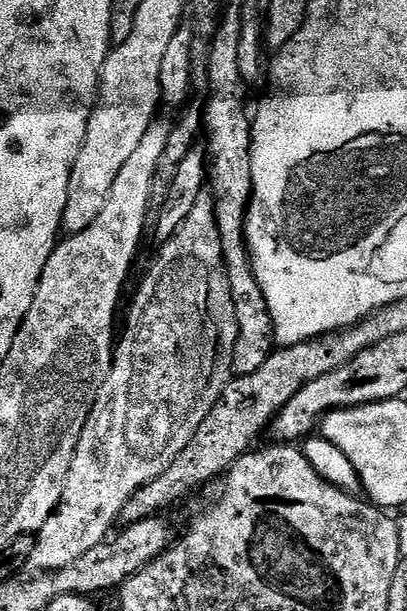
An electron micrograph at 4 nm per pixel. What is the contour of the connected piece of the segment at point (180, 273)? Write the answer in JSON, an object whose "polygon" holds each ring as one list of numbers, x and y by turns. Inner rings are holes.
{"polygon":[[208,191,199,194,199,202,195,202,195,207,191,209,191,214,179,226,179,230,170,238,164,241,161,246,161,253,154,260,149,268,149,273,142,280,137,288,137,293,133,296,133,305,129,308,129,317,125,320,125,333,120,333,115,344,113,354,113,365,111,374,103,382,99,394,95,398,95,406,87,418,87,426,83,426,83,434,79,438,79,446,75,450,75,458,71,458,71,470,67,470,67,482,63,486,63,494,57,509,43,522,43,526,35,533,35,554,31,554,29,568,37,572,54,572,63,566,71,566,75,558,83,558,91,546,99,546,114,531,113,523,116,525,121,519,123,506,135,495,140,488,146,488,163,470,187,450,187,442,195,438,199,426,211,414,211,410,219,402,223,390,228,386,231,377,235,372,235,351,237,349,237,315,235,314,235,302,231,298,231,282,225,277,225,259,223,258,223,246,219,238,219,226,217,225,217,205,212,195]]}

